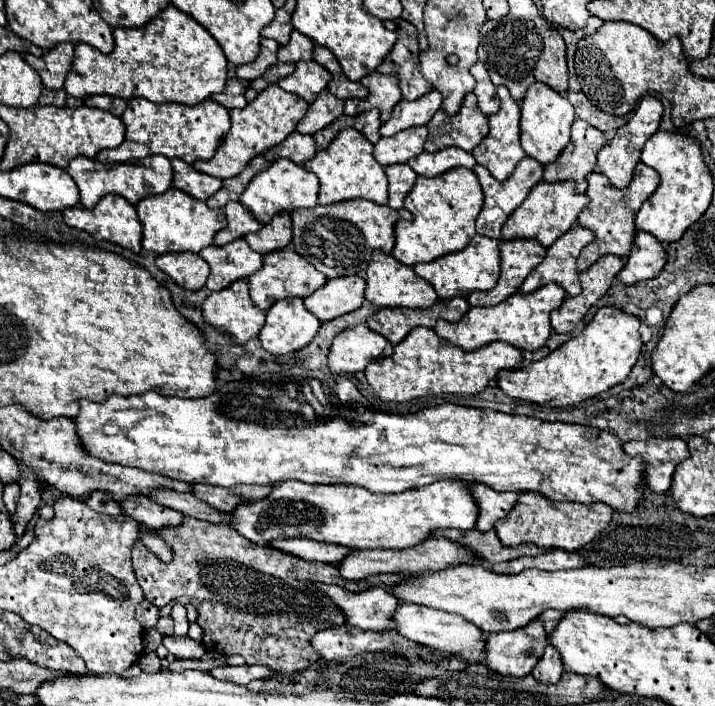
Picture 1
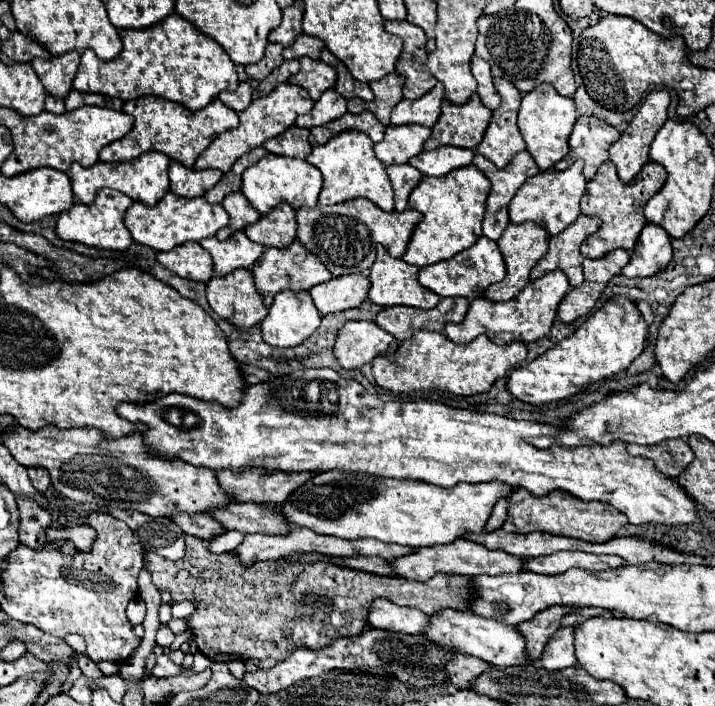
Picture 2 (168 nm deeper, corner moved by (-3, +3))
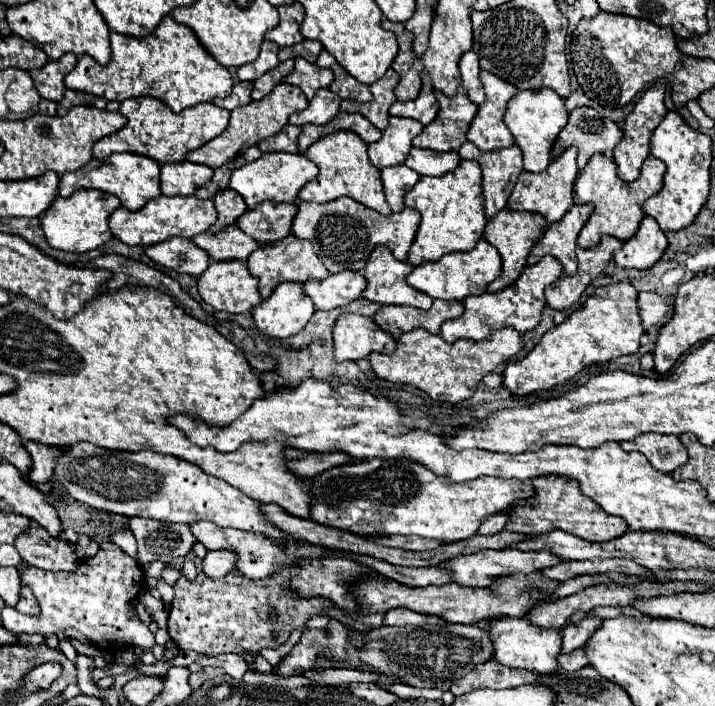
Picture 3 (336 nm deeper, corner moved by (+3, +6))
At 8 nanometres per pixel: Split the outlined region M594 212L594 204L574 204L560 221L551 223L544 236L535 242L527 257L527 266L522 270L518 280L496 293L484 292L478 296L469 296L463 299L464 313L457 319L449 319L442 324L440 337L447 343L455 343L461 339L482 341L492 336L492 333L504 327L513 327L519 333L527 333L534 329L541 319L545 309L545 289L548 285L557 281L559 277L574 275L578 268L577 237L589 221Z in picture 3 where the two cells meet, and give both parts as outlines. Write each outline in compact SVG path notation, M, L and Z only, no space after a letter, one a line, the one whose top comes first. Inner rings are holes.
M574 204L560 221L551 223L544 236L535 242L527 257L527 265L535 265L544 256L553 255L563 266L563 274L574 275L578 268L577 237L594 212L594 204Z
M553 255L542 257L535 265L527 265L522 270L518 280L496 293L484 292L478 296L463 299L464 313L457 319L449 319L442 324L440 337L447 343L455 343L461 339L482 341L492 336L492 333L504 327L513 327L519 333L527 333L534 329L541 319L545 309L545 289L548 285L563 276L563 266Z

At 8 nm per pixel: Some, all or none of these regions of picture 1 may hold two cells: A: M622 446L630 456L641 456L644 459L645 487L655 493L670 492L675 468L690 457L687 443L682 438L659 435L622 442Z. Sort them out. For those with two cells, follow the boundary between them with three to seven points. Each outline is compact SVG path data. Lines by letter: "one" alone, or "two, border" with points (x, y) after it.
A: one

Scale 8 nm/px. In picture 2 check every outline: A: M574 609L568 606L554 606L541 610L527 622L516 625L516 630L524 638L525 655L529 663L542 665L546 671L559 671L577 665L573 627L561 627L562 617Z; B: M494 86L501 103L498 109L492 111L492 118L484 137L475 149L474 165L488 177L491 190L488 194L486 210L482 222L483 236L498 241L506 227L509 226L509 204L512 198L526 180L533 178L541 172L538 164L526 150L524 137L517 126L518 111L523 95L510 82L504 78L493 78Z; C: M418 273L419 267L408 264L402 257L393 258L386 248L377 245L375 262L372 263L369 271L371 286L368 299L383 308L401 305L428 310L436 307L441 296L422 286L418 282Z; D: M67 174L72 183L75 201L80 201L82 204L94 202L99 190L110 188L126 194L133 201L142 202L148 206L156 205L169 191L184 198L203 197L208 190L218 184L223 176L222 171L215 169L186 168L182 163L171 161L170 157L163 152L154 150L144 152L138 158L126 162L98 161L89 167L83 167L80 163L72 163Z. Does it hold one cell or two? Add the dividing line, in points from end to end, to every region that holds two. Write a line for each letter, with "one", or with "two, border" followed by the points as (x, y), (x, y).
A: two, border (561, 627), (547, 640), (539, 662)
B: two, border (525, 150), (520, 151), (501, 168), (487, 157), (475, 153)
C: one
D: two, border (171, 161), (168, 166), (170, 190)

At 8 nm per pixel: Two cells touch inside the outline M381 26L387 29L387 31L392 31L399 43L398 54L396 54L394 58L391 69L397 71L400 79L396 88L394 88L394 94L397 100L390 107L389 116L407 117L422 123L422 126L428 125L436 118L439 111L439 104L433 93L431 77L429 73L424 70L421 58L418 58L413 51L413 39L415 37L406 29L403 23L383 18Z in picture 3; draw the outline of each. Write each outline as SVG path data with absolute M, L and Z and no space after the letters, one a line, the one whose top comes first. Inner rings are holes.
M383 18L381 26L387 31L392 31L399 43L398 54L391 66L391 69L397 71L400 77L398 85L394 88L396 99L398 101L416 99L422 88L421 71L424 67L421 58L418 58L413 51L415 37L403 23Z
M425 70L421 71L422 88L416 99L408 101L396 100L390 107L389 116L407 117L415 119L422 126L428 125L434 121L439 111L438 100L433 93L431 77Z

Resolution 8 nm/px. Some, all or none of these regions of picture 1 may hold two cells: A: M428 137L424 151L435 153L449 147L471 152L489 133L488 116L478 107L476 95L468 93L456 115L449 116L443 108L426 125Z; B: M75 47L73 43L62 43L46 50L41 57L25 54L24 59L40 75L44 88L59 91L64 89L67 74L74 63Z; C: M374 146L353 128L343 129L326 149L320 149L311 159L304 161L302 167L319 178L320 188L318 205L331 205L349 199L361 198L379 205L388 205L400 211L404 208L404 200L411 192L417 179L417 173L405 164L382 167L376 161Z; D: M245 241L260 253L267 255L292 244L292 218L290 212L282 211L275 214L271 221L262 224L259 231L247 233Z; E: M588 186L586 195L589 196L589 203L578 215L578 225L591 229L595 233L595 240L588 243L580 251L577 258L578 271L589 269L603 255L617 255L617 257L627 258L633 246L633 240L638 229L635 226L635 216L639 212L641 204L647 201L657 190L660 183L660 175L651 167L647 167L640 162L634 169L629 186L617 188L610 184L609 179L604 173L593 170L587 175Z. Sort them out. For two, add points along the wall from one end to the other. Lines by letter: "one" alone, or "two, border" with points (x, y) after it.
A: one
B: one
C: two, border (384, 167), (384, 173), (387, 177), (388, 204)
D: one
E: one

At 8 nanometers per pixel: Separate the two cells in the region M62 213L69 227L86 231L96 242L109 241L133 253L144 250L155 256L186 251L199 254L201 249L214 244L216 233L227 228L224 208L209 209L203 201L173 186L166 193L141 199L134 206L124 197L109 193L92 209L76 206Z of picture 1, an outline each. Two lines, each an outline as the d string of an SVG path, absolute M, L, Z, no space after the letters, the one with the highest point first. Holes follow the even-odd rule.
M173 186L166 193L141 199L134 206L141 222L142 250L155 256L186 251L199 254L201 249L214 244L216 233L227 228L224 208L209 209L203 201L191 198L191 195Z
M109 193L100 199L92 209L76 206L64 209L62 213L63 221L69 227L86 231L96 242L109 241L117 246L131 250L133 253L142 251L142 228L135 206L129 203L127 199L124 199L124 197L120 197L120 195Z

